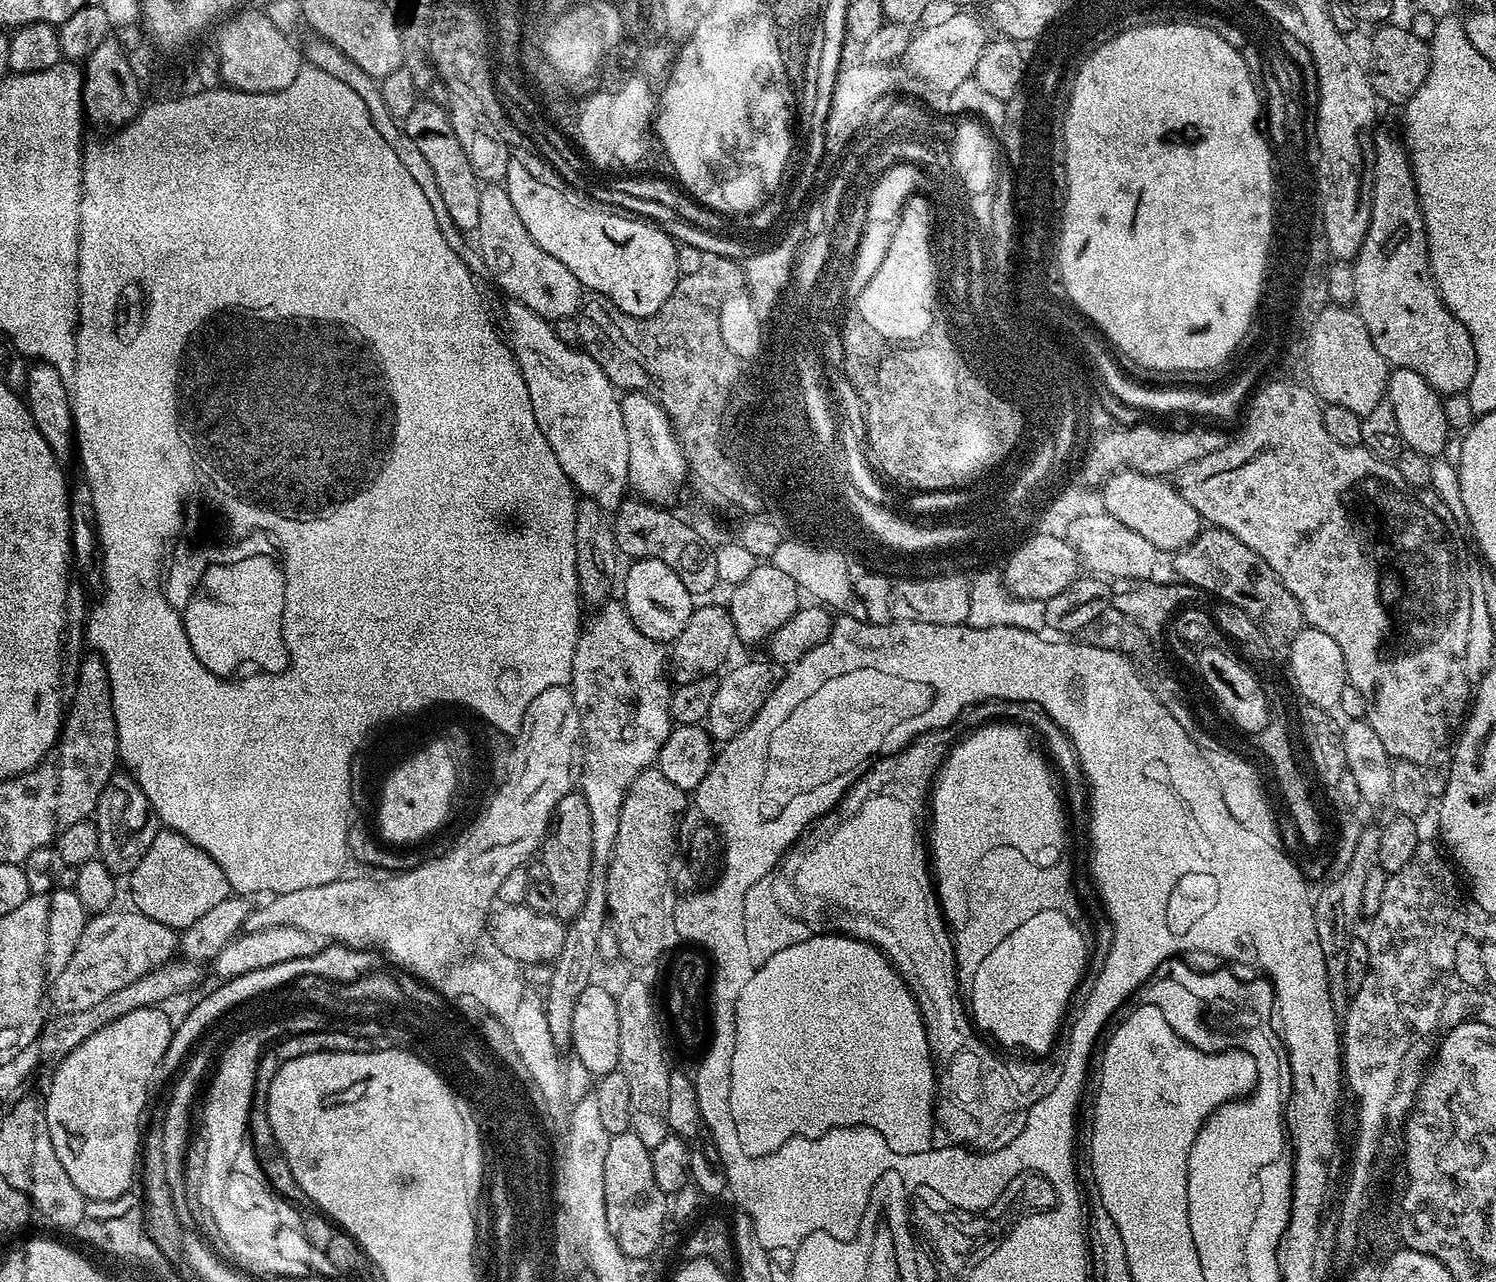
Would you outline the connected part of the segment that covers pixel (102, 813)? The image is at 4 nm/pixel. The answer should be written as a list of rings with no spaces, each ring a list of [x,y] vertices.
[[[114,774],[110,782],[106,782],[100,801],[96,804],[94,819],[100,831],[98,858],[112,871],[113,876],[128,878],[138,866],[138,862],[142,862],[142,854],[150,850],[150,842],[154,842],[158,828],[155,823],[148,824],[150,809],[146,794],[142,792],[142,786],[131,774],[120,775]]]

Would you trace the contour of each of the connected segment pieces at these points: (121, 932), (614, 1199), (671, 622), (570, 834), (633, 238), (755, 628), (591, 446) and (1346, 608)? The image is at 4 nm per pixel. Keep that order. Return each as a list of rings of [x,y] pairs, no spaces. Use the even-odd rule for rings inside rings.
[[[135,910],[116,911],[93,915],[87,921],[73,956],[51,983],[50,1004],[57,1013],[87,1010],[177,955],[177,929],[162,926],[162,922],[154,922],[154,918],[146,918],[146,914]]]
[[[626,1131],[617,1136],[608,1137],[606,1146],[606,1162],[602,1162],[602,1186],[606,1190],[606,1226],[610,1226],[610,1234],[614,1242],[618,1242],[618,1250],[628,1258],[655,1257],[656,1247],[664,1236],[664,1220],[669,1219],[669,1197],[658,1190],[658,1181],[654,1179],[652,1150],[638,1139],[638,1134]]]
[[[646,558],[645,560],[632,560],[629,563],[628,573],[624,576],[624,596],[622,603],[628,612],[630,622],[646,638],[656,641],[664,646],[673,642],[682,634],[694,609],[694,597],[686,586],[682,586],[682,581],[678,579],[678,574],[666,566],[666,562],[658,562],[658,558]]]
[[[573,790],[558,802],[556,814],[552,818],[550,831],[538,849],[538,860],[544,863],[543,879],[554,886],[555,917],[561,922],[573,920],[582,910],[586,890],[590,886],[590,862],[592,843],[590,842],[590,806],[586,806],[583,792]]]
[[[516,158],[509,159],[502,183],[530,238],[546,254],[558,258],[588,292],[602,294],[631,316],[653,316],[662,302],[674,294],[676,281],[681,277],[675,257],[678,245],[661,228],[616,216],[600,206],[583,208],[567,196],[563,187],[555,188],[539,180]]]
[[[771,562],[757,563],[746,580],[731,589],[732,597],[726,601],[730,618],[733,620],[735,639],[740,644],[763,645],[786,622],[796,609],[801,607],[802,592],[796,583],[785,571],[775,568]]]
[[[505,299],[503,303],[504,316],[508,319],[506,336],[510,341],[512,356],[526,382],[538,430],[542,430],[546,442],[550,442],[550,450],[554,450],[554,458],[558,458],[558,466],[562,466],[572,481],[573,489],[581,497],[598,502],[605,512],[615,513],[629,491],[630,442],[626,442],[626,422],[622,422],[621,397],[616,396],[616,388],[611,380],[613,377],[602,370],[593,356],[579,347],[564,344],[562,338],[558,338],[555,327],[543,316],[534,314],[530,306],[522,306],[522,302],[510,299]]]
[[[1290,382],[1265,383],[1251,397],[1251,402],[1252,409],[1248,412],[1244,433],[1237,440],[1236,437],[1229,439],[1222,450],[1214,450],[1214,454],[1206,454],[1206,458],[1181,468],[1178,473],[1178,491],[1182,498],[1186,498],[1186,502],[1190,502],[1190,506],[1194,506],[1194,510],[1198,510],[1201,521],[1234,534],[1238,542],[1246,542],[1246,546],[1250,546],[1250,550],[1254,550],[1254,554],[1262,557],[1266,566],[1274,570],[1286,590],[1290,590],[1290,594],[1294,594],[1299,602],[1305,621],[1311,627],[1322,630],[1322,634],[1330,634],[1330,638],[1338,642],[1342,649],[1342,662],[1346,662],[1348,683],[1356,687],[1358,694],[1362,694],[1367,722],[1374,726],[1374,734],[1378,734],[1389,756],[1423,766],[1430,758],[1434,758],[1434,754],[1445,751],[1453,743],[1470,708],[1470,683],[1466,670],[1463,669],[1463,662],[1466,637],[1469,635],[1471,594],[1466,565],[1460,561],[1460,536],[1456,533],[1456,516],[1442,497],[1435,496],[1435,491],[1410,491],[1408,484],[1402,482],[1402,474],[1398,474],[1395,463],[1380,460],[1363,446],[1351,448],[1334,442],[1334,438],[1326,434],[1326,426],[1322,426],[1322,404],[1311,387],[1303,388],[1291,385]]]

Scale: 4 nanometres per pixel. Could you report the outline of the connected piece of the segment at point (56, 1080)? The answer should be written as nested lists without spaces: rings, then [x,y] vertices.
[[[160,1006],[142,1008],[118,1017],[71,1050],[51,1073],[48,1100],[43,1101],[46,1122],[50,1126],[50,1142],[54,1142],[54,1154],[58,1154],[62,1170],[70,1174],[70,1182],[74,1182],[88,1200],[125,1196],[133,1187],[132,1175],[135,1172],[137,1175],[138,1157],[142,1152],[140,1115],[148,1104],[148,1083],[161,1067],[174,1031],[174,1020],[172,1022],[164,1010]]]

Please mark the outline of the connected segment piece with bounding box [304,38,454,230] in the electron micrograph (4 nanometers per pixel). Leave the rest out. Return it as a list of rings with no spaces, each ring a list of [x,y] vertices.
[[[319,38],[312,40],[307,46],[304,46],[304,56],[307,63],[311,67],[326,71],[327,76],[338,78],[340,82],[346,83],[346,86],[350,86],[358,94],[358,98],[362,99],[362,102],[366,104],[366,110],[370,113],[370,122],[373,123],[375,130],[389,143],[394,154],[401,159],[402,166],[405,166],[410,173],[410,178],[413,178],[414,182],[417,182],[418,186],[421,187],[422,194],[425,195],[426,200],[430,203],[434,218],[437,219],[438,227],[445,230],[454,229],[454,220],[447,213],[447,207],[443,203],[441,191],[435,181],[434,170],[427,164],[427,159],[423,157],[422,150],[415,145],[415,141],[403,131],[397,117],[390,114],[390,110],[386,107],[386,102],[382,99],[380,83],[377,77],[368,74],[366,70],[355,65],[350,58],[345,56],[342,51],[338,50],[328,40]]]

